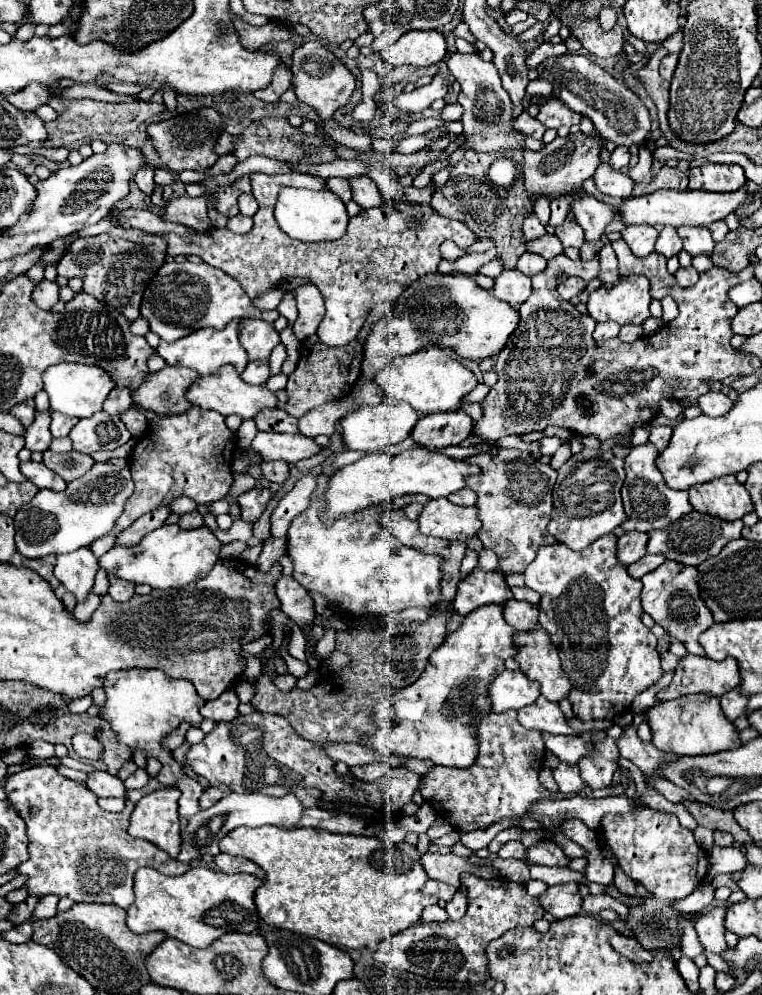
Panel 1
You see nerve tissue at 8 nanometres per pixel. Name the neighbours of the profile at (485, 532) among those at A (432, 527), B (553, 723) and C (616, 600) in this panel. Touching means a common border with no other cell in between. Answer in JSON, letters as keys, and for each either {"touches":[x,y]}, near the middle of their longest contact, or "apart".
{"A":{"touches":[478,518]},"B":"apart","C":{"touches":[536,553]}}

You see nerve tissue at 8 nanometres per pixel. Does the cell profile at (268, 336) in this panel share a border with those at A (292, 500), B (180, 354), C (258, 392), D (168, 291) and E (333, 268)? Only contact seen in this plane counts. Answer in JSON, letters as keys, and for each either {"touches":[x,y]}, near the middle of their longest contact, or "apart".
{"A":"apart","B":{"touches":[240,341]},"C":"apart","D":{"touches":[257,317]},"E":"apart"}

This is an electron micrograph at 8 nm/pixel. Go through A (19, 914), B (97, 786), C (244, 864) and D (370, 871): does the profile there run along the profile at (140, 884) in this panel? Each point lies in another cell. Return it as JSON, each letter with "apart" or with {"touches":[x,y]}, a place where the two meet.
{"A":"apart","B":"apart","C":{"touches":[234,872]},"D":{"touches":[254,902]}}

